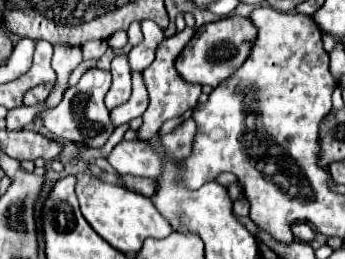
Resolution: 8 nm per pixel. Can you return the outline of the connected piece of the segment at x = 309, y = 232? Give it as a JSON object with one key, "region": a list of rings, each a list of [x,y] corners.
{"region":[[[298,222],[296,226],[292,226],[292,234],[294,234],[296,238],[304,240],[304,242],[316,240],[316,230],[312,230],[312,228],[310,228],[308,224],[304,224],[304,222]]]}

